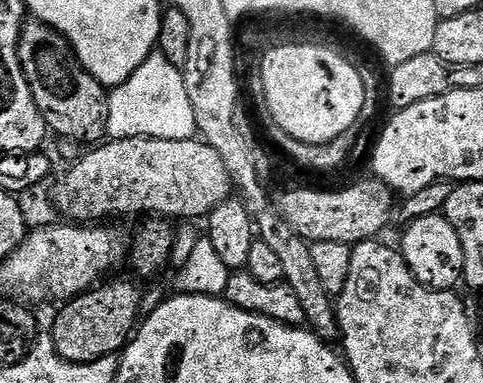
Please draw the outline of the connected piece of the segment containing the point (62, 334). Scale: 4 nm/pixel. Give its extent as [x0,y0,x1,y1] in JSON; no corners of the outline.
[49,280,143,364]

